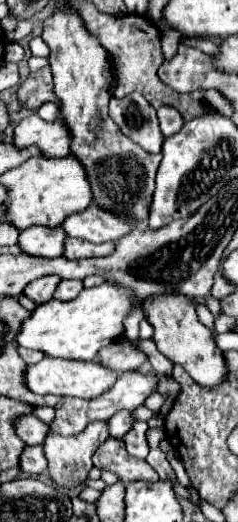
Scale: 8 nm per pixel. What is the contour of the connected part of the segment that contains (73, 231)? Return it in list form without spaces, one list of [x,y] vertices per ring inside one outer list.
[[[90,204],[82,212],[68,216],[62,222],[66,236],[82,238],[88,242],[116,242],[134,226],[134,220],[106,214],[106,210],[98,210],[98,206],[94,204]]]

